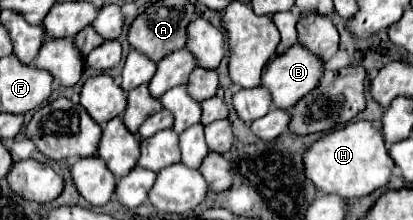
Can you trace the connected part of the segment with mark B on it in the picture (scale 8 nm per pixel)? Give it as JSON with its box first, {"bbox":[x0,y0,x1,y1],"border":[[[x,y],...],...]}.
{"bbox":[262,43,324,109],"border":[[[296,43],[290,49],[286,49],[282,55],[276,55],[262,73],[262,85],[270,89],[272,103],[280,109],[292,109],[302,97],[306,97],[310,91],[314,91],[320,85],[320,77],[324,75],[324,61],[304,49],[304,45]]]}

